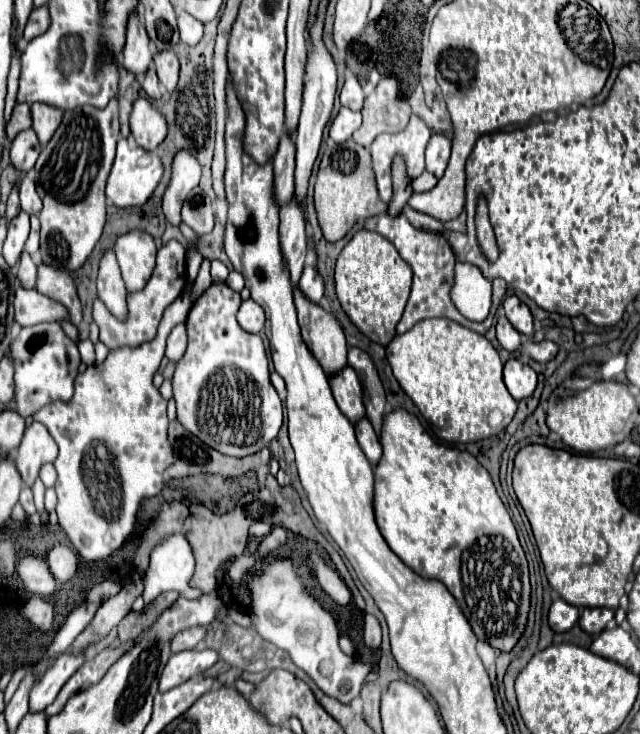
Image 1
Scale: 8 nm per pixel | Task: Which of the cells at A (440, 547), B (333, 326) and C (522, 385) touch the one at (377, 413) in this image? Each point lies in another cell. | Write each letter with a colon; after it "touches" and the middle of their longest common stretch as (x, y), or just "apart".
A: touches (382, 422)
B: touches (346, 357)
C: apart

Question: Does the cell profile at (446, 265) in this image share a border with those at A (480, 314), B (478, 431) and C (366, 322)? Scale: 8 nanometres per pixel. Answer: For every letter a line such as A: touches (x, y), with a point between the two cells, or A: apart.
A: touches (454, 303)
B: touches (448, 319)
C: touches (412, 280)

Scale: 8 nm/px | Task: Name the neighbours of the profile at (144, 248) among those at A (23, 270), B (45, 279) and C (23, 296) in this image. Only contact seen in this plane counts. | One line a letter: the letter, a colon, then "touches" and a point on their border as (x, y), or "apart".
A: apart
B: apart
C: apart

